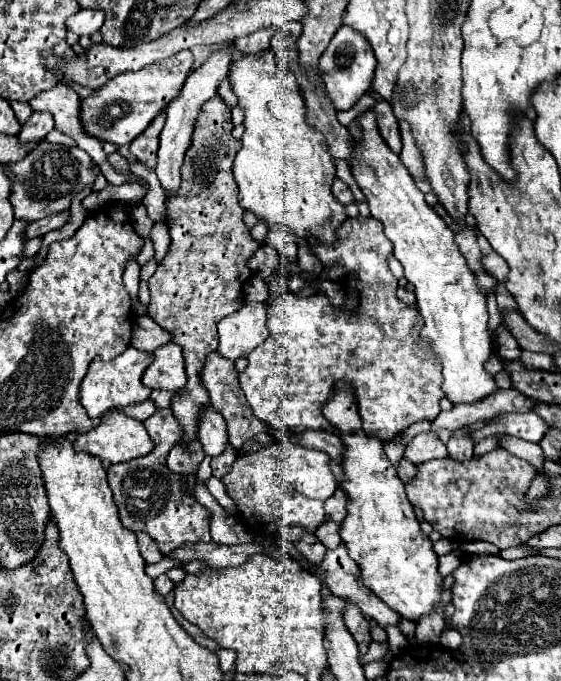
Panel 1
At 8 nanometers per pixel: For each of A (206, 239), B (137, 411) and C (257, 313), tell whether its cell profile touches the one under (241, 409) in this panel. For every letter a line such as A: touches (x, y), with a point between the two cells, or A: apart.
A: touches (200, 379)
B: apart
C: touches (224, 357)

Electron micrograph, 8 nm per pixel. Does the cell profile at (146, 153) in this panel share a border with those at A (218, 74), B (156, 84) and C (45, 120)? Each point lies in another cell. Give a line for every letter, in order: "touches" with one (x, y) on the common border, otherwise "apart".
A: touches (159, 140)
B: touches (147, 126)
C: apart

